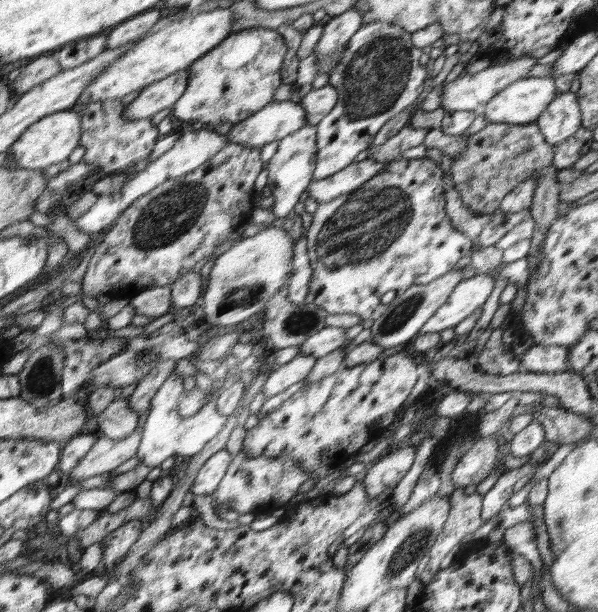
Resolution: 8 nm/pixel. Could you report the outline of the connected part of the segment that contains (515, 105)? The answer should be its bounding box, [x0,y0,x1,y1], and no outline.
[477,77,558,125]

